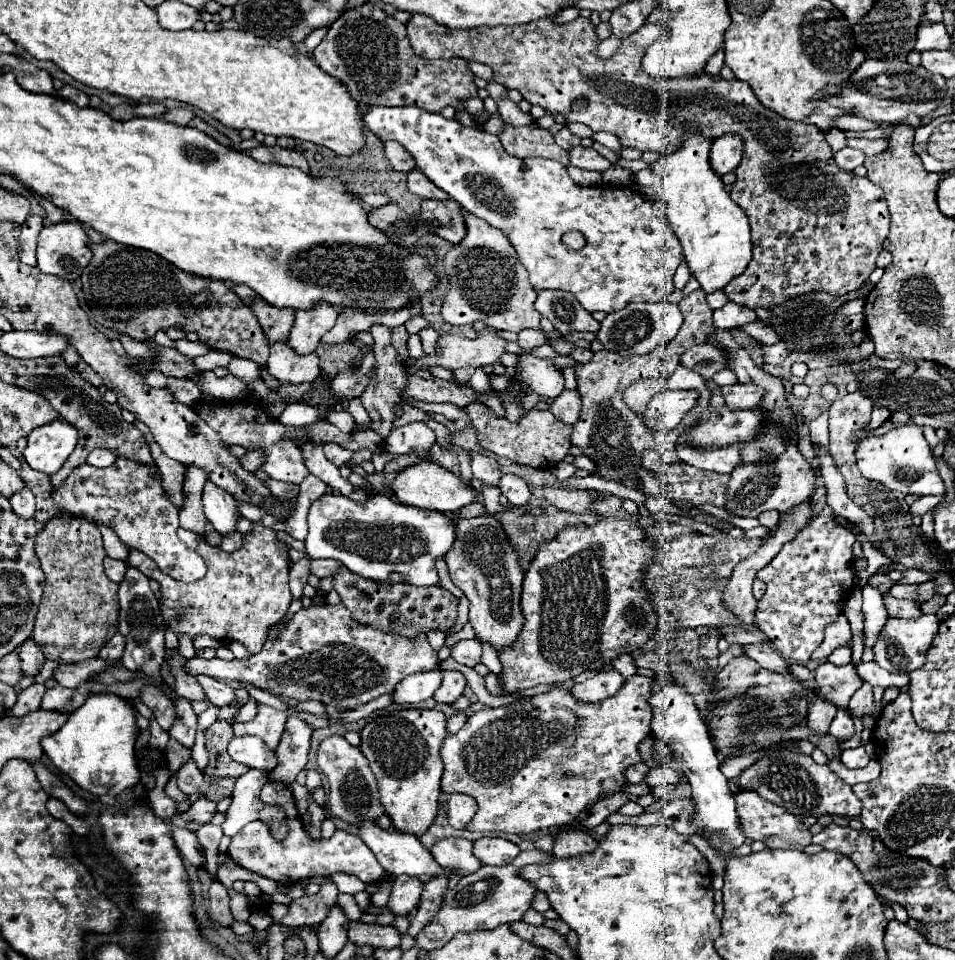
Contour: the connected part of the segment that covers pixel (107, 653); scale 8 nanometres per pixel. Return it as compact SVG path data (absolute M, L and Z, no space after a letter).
M117 632L117 634L103 646L103 650L99 652L99 658L117 662L117 660L121 658L121 654L123 654L123 648L125 648L125 638Z

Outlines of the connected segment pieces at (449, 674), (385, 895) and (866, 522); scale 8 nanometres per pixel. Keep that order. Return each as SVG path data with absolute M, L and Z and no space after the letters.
M443 670L441 674L443 674L443 684L433 694L433 700L439 704L453 704L463 694L463 690L467 686L465 676L457 670Z
M390 883L384 884L380 890L377 890L377 892L373 894L373 904L375 904L377 908L385 908L385 906L387 906L390 891L391 884Z
M823 452L823 454L819 454L819 460L821 460L821 474L823 474L823 480L827 484L827 504L831 506L831 510L835 514L861 526L865 538L873 544L877 540L873 518L847 496L845 486L843 486L843 476L839 474L839 470L835 470L831 454Z

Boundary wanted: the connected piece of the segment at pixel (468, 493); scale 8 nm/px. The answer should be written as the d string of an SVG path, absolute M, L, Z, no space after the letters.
M421 462L415 466L409 466L405 470L401 470L395 480L389 484L393 498L399 504L405 506L415 506L415 508L425 508L425 510L437 510L437 512L447 512L453 514L459 508L475 502L475 492L471 486L467 486L461 478L457 478L455 474L451 474L449 470L441 468L435 462Z

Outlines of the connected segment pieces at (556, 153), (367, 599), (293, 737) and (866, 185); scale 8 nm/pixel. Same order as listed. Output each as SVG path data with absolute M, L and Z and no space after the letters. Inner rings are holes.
M505 124L499 140L507 154L515 158L551 158L569 166L569 152L559 148L553 140L553 134L539 126L511 126Z
M341 566L337 574L333 574L333 590L339 594L341 604L351 610L351 618L363 626L379 628L383 632L405 634L409 638L419 636L421 632L441 630L449 632L457 620L457 598L441 586L409 586L409 584L377 584L375 580L361 578L353 574L349 568Z
M289 716L285 724L285 732L277 746L279 764L271 772L271 778L285 782L287 786L295 783L296 776L307 764L309 742L311 742L311 728L297 716Z
M413 14L407 22L407 34L417 56L465 58L487 64L493 70L493 80L497 84L519 90L529 104L539 104L547 112L561 112L567 122L587 124L593 132L615 134L623 148L673 154L687 132L701 132L709 140L729 132L739 134L745 142L745 152L739 168L735 170L737 182L733 184L731 200L739 204L749 218L753 260L743 276L725 286L725 294L733 302L755 310L779 306L779 302L785 302L787 298L813 290L823 290L833 296L859 290L875 270L875 258L883 250L883 242L889 234L891 216L883 190L869 178L859 178L853 172L839 168L833 160L833 150L829 148L825 134L817 126L787 120L771 112L755 98L747 82L737 78L725 80L707 72L665 80L647 76L641 68L641 58L645 50L663 34L663 30L665 20L657 24L643 24L635 34L631 34L631 38L621 42L613 58L601 60L595 54L599 40L589 18L577 18L563 26L557 26L553 18L541 18L539 22L531 22L527 26L483 26L483 30L453 30L437 24L425 14ZM577 100L587 102L585 110L573 110Z

